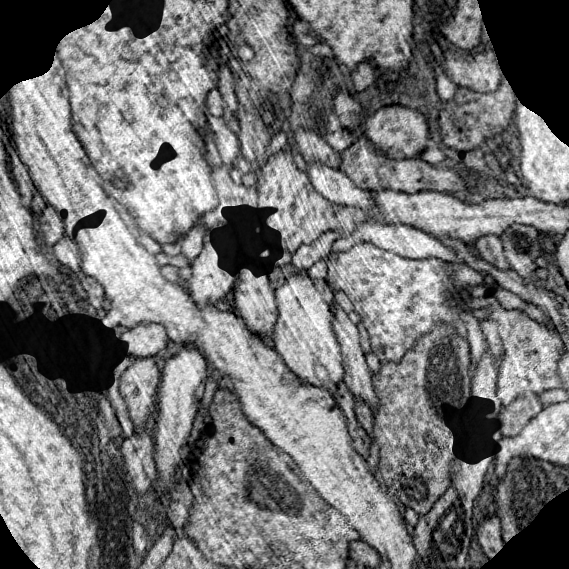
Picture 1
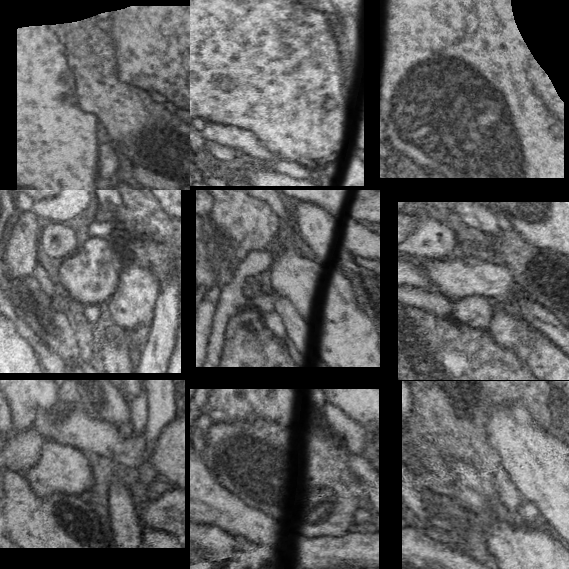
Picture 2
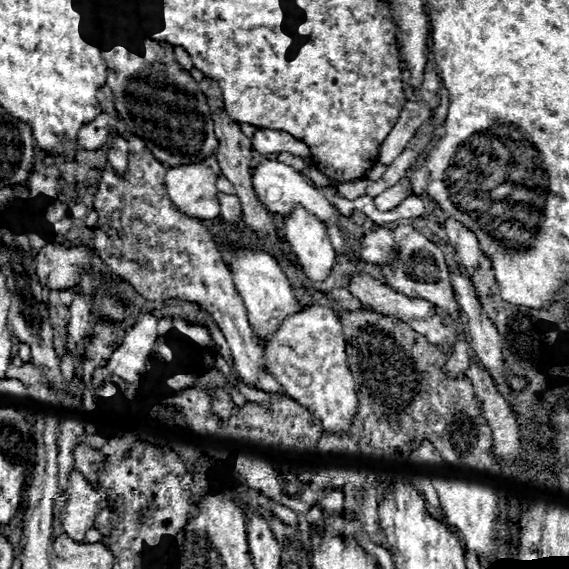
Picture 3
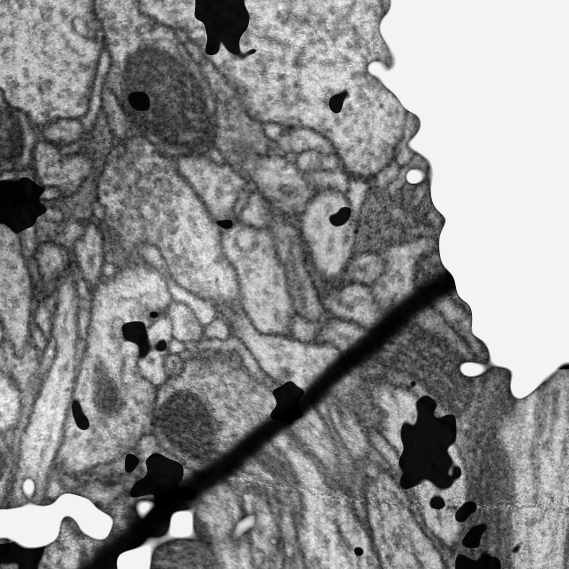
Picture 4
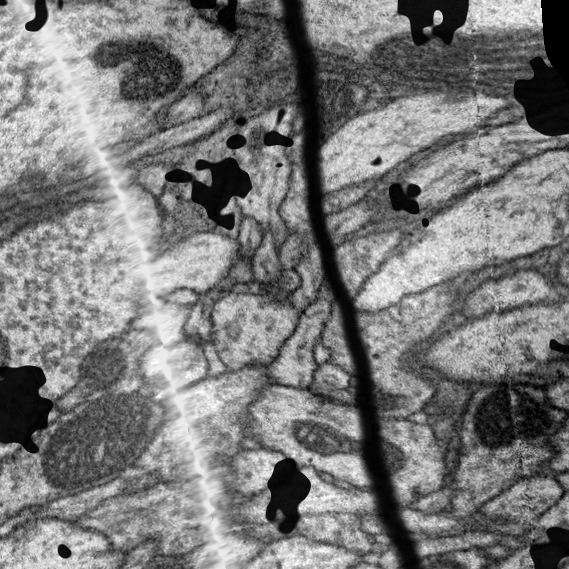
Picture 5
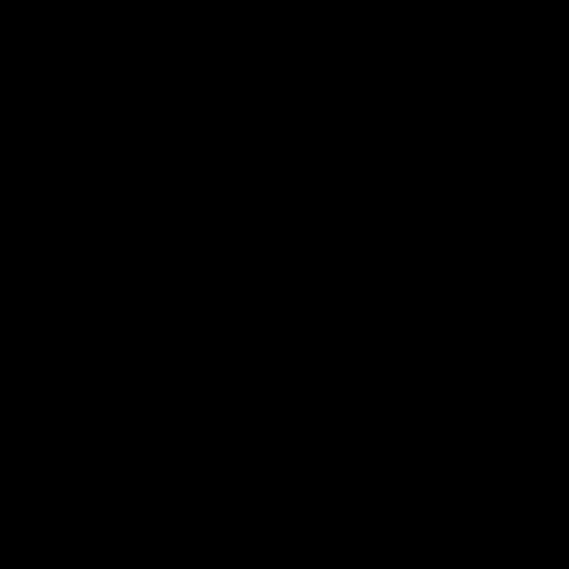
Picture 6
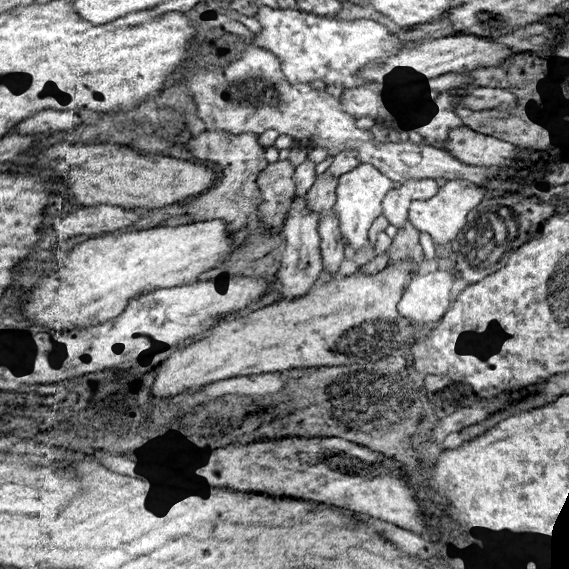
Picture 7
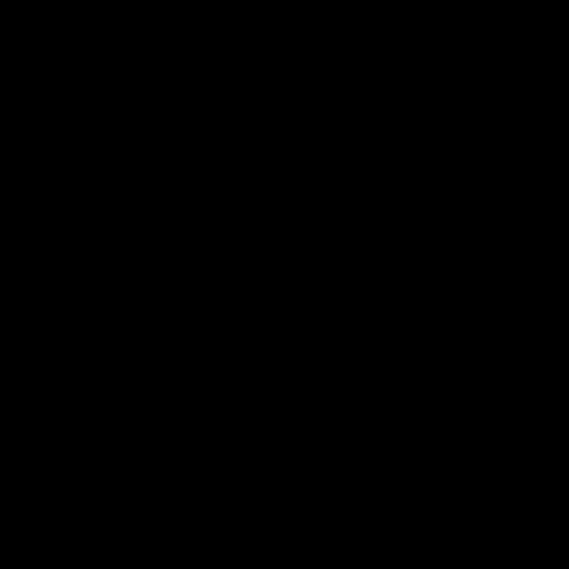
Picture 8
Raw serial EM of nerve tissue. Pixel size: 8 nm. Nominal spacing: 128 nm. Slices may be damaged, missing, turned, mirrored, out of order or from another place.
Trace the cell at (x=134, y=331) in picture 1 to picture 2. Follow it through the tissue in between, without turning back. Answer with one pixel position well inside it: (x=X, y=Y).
(x=373, y=206)

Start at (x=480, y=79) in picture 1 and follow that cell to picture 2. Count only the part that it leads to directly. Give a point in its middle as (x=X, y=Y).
(x=21, y=257)

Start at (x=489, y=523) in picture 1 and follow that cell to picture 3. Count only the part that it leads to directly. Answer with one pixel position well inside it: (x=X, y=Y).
(x=264, y=550)

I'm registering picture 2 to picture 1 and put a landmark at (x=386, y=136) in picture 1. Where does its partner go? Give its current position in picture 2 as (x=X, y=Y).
(x=112, y=255)

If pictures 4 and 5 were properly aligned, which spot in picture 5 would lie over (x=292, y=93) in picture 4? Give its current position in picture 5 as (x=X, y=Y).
(x=96, y=316)

